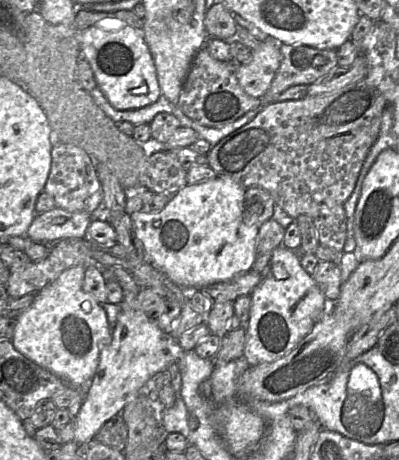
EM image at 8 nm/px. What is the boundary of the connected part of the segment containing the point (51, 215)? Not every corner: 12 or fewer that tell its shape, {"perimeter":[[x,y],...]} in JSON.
{"perimeter":[[60,208],[37,214],[35,243],[85,238],[92,214]]}

